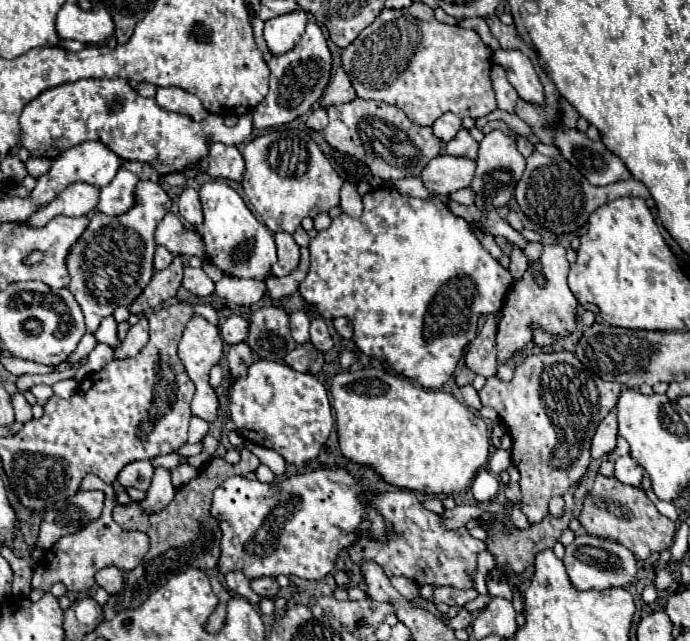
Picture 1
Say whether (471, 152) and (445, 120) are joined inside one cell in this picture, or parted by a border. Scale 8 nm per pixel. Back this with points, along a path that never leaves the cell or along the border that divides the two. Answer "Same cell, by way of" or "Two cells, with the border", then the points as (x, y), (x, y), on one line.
Two cells, with the border (444, 145), (457, 135), (462, 126)

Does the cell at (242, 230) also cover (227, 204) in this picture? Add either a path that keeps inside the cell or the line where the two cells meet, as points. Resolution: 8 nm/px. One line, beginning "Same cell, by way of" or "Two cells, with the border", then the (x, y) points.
Same cell, by way of (235, 229)

